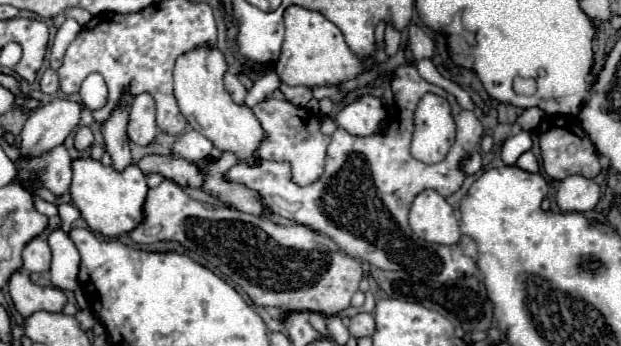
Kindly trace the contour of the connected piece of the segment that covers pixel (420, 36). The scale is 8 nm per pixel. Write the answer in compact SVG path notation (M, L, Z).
M409 26L409 48L415 60L433 56L433 42L419 26Z

